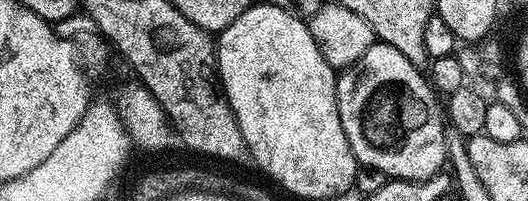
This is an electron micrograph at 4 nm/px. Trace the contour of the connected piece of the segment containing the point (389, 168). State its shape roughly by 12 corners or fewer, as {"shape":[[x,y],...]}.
{"shape":[[374,43],[336,82],[361,166],[424,181],[446,113],[402,51]]}

